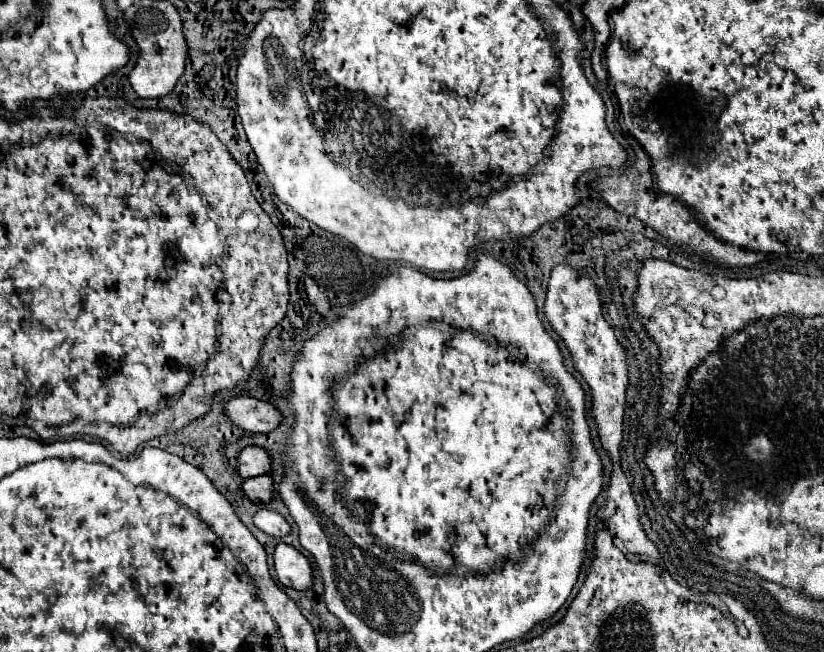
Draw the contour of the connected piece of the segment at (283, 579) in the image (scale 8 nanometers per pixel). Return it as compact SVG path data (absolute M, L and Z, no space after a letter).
M280 542L274 550L274 568L280 584L294 590L308 590L312 586L312 568L308 558L294 546Z

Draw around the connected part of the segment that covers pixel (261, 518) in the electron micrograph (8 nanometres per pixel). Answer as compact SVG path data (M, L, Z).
M266 508L254 514L254 526L276 538L282 538L290 532L290 524L284 520L284 516L280 516L278 512L270 512Z

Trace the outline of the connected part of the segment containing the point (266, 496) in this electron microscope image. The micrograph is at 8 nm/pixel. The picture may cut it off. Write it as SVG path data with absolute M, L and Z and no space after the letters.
M268 474L264 476L256 476L256 478L248 478L242 484L244 494L258 504L266 504L272 498L272 478Z

